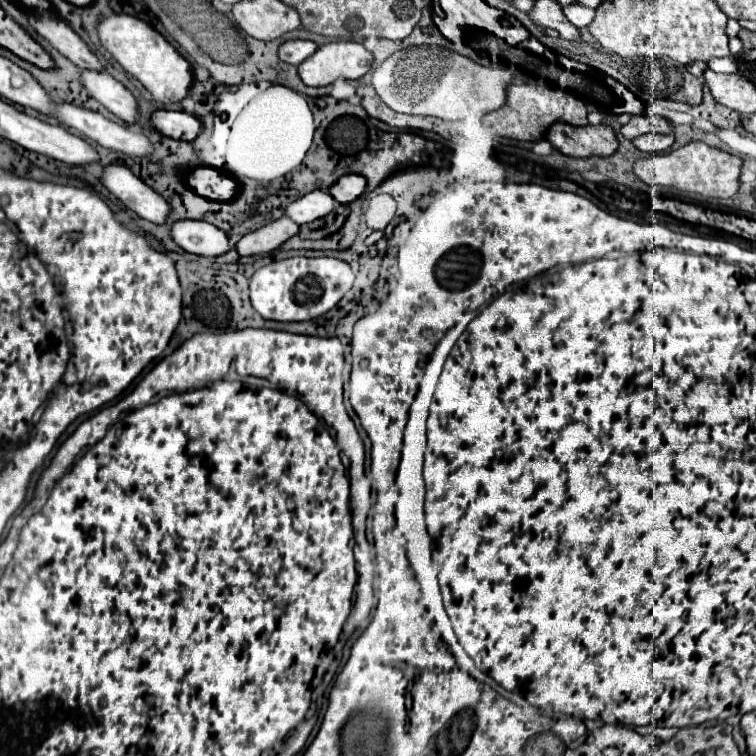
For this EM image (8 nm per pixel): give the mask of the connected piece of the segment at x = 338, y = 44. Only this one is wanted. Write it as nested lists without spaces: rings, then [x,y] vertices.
[[[334,41],[334,43],[318,47],[316,53],[308,57],[308,61],[302,61],[302,65],[298,67],[298,75],[310,87],[324,87],[334,83],[336,79],[360,79],[362,75],[370,71],[370,67],[372,67],[372,55],[364,49],[362,43]]]

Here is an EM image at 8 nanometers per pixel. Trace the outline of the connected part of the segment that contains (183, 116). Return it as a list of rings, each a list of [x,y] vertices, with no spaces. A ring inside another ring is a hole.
[[[156,109],[150,115],[150,125],[152,129],[176,141],[194,141],[202,127],[198,117],[188,115],[184,111],[166,111],[166,109]]]

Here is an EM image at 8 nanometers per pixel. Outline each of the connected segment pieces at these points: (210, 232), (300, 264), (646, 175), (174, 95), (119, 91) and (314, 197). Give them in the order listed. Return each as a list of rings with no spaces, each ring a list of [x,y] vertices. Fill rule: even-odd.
[[[178,219],[170,227],[170,235],[184,251],[194,255],[216,257],[230,249],[226,233],[214,225],[208,225],[206,221]]]
[[[290,257],[282,261],[272,261],[264,267],[260,267],[252,279],[250,279],[250,301],[252,307],[264,317],[264,319],[274,319],[274,321],[308,321],[324,315],[330,311],[350,289],[354,283],[354,271],[352,267],[336,257]],[[308,279],[316,281],[316,299],[302,297],[300,293],[296,295],[296,283]]]
[[[688,143],[676,151],[656,153],[634,161],[634,173],[646,185],[664,185],[686,193],[698,193],[702,197],[724,197],[724,199],[736,193],[740,167],[742,167],[740,157],[708,147],[706,143]]]
[[[112,13],[108,17],[100,17],[96,33],[100,45],[112,55],[114,61],[120,63],[120,67],[126,73],[136,77],[146,87],[146,91],[154,97],[154,101],[168,105],[178,103],[188,95],[192,85],[190,63],[148,23],[126,13]]]
[[[84,69],[84,71],[80,71],[80,83],[90,93],[90,97],[94,97],[98,103],[102,103],[108,111],[112,111],[126,123],[136,121],[138,109],[136,109],[134,95],[122,83],[118,83],[110,73],[106,73],[106,71],[96,73],[96,71]]]
[[[314,189],[310,193],[306,193],[304,197],[292,201],[284,209],[284,215],[290,217],[292,221],[296,221],[298,225],[302,225],[302,223],[310,223],[310,221],[314,221],[318,217],[328,215],[334,207],[336,207],[336,201],[334,201],[334,197],[330,193]]]

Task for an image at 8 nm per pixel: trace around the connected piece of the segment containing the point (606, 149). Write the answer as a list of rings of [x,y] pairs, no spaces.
[[[556,123],[548,129],[546,139],[554,149],[570,157],[608,157],[618,147],[618,139],[608,125],[572,127],[568,123]]]

